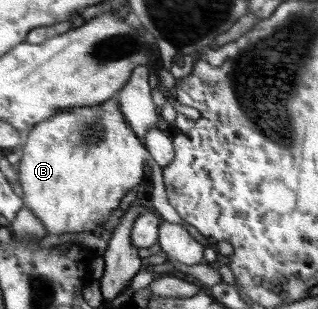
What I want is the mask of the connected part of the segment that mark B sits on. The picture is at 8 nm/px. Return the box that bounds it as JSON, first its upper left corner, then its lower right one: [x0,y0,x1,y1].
[18,94,150,236]

